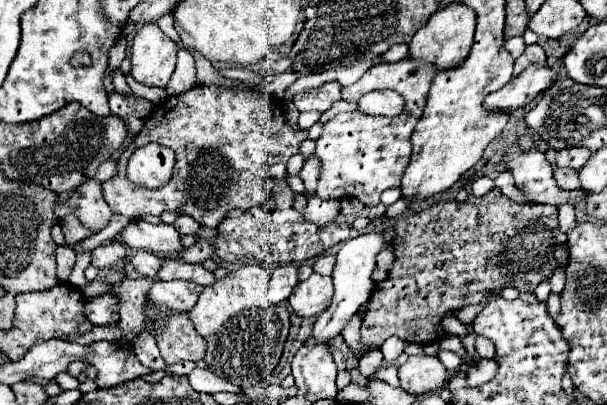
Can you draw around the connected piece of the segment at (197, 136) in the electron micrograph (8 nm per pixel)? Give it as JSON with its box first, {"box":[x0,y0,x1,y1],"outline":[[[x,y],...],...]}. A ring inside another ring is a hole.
{"box":[102,86,308,228],"outline":[[[196,86],[184,94],[168,96],[162,104],[154,108],[150,118],[146,120],[146,128],[134,138],[134,142],[120,154],[116,176],[102,182],[102,192],[112,208],[114,214],[124,214],[134,218],[142,218],[144,214],[156,214],[162,212],[178,212],[196,218],[198,224],[216,228],[218,222],[230,214],[232,210],[250,210],[254,206],[272,204],[272,192],[268,190],[268,184],[272,180],[270,166],[274,162],[288,162],[292,154],[298,152],[298,146],[302,140],[308,138],[306,130],[292,128],[286,124],[282,114],[282,104],[262,92],[252,90],[238,90],[238,88],[224,88],[224,86]],[[148,142],[158,142],[164,146],[170,146],[176,152],[176,166],[170,184],[160,190],[144,190],[138,186],[132,186],[126,180],[126,164],[132,152]]]}

